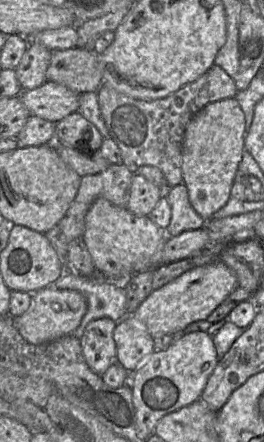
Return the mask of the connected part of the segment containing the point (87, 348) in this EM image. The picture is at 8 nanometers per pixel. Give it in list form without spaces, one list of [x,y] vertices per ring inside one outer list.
[[[103,317],[90,321],[80,339],[85,360],[90,369],[102,375],[116,363],[114,329],[117,322]]]

